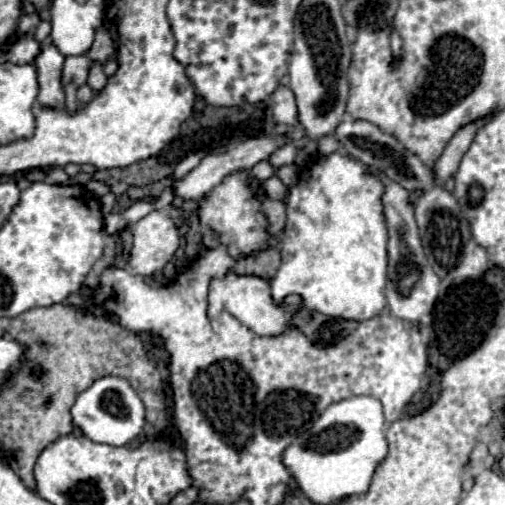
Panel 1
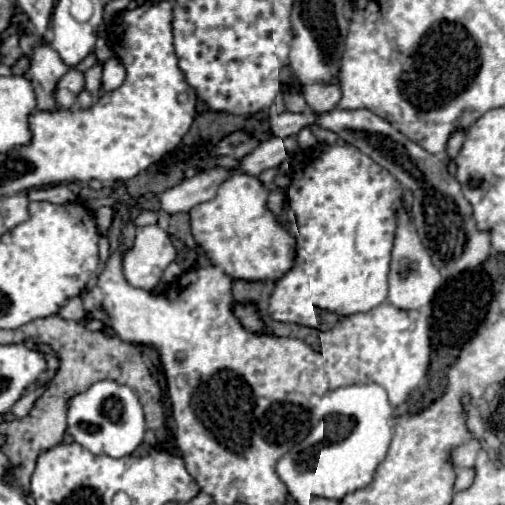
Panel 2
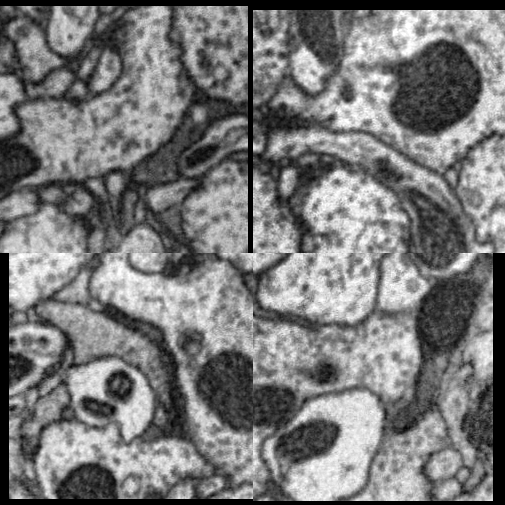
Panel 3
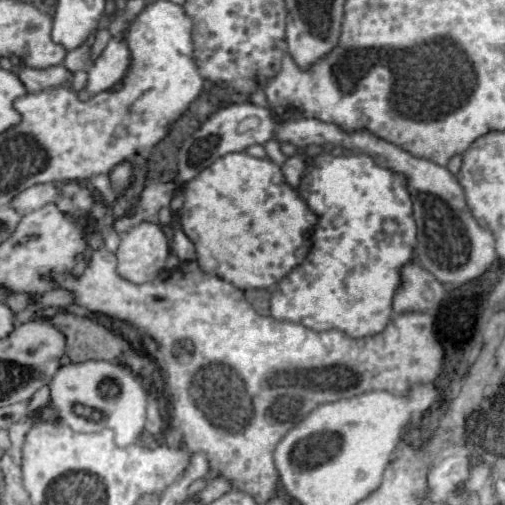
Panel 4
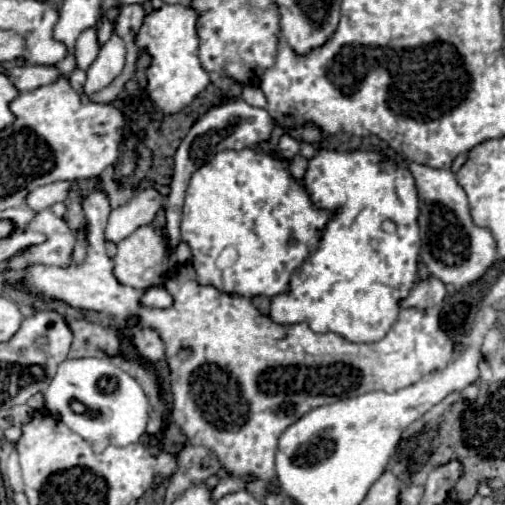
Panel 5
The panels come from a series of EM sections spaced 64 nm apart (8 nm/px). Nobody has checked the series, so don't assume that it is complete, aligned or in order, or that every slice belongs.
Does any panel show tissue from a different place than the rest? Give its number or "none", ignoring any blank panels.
none

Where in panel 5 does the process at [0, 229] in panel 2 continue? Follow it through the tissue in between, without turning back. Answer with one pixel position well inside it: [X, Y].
[42, 198]

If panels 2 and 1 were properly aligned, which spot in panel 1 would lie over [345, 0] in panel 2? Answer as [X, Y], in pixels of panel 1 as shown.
[345, 10]

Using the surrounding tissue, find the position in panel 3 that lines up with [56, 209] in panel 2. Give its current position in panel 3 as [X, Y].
[51, 204]

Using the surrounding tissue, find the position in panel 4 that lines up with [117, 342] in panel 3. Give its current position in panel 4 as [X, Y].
[108, 349]

